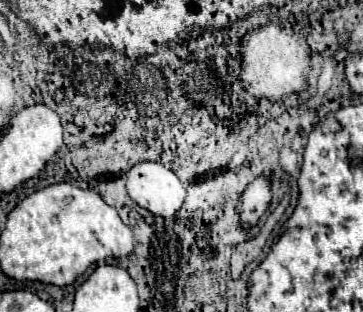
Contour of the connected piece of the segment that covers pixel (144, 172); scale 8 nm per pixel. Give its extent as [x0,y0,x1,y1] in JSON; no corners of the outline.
[126,162,186,216]

